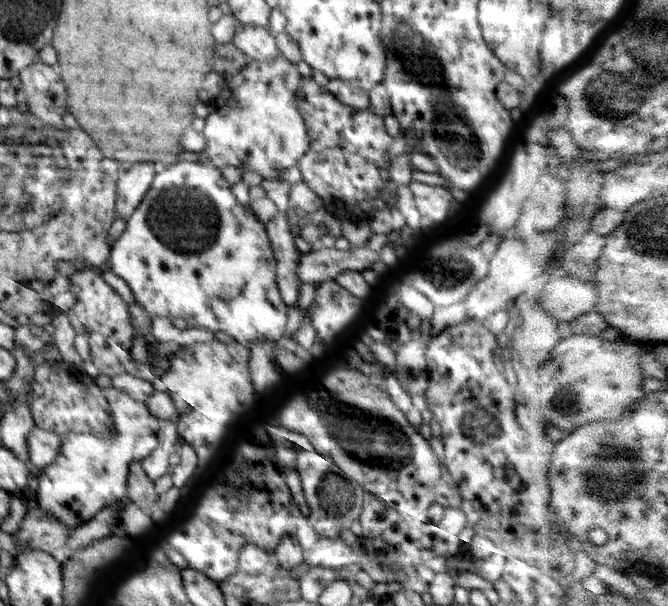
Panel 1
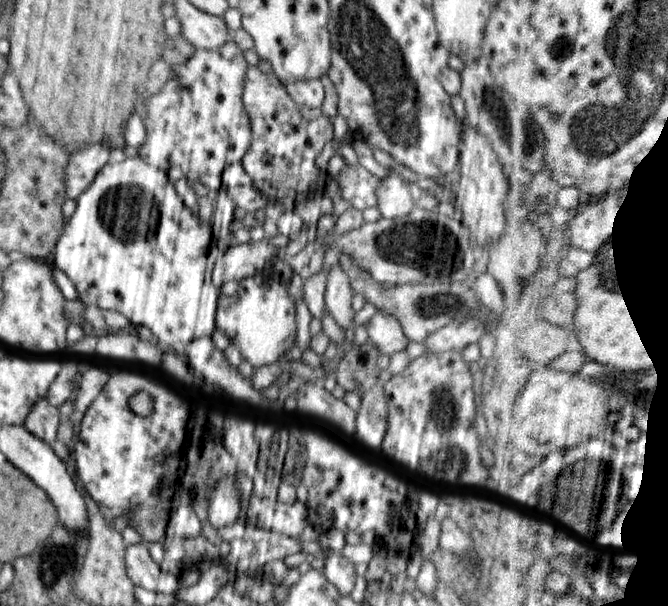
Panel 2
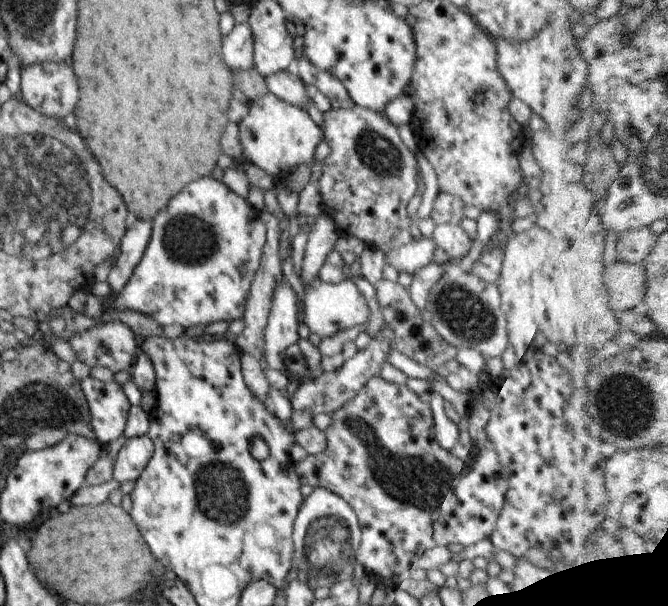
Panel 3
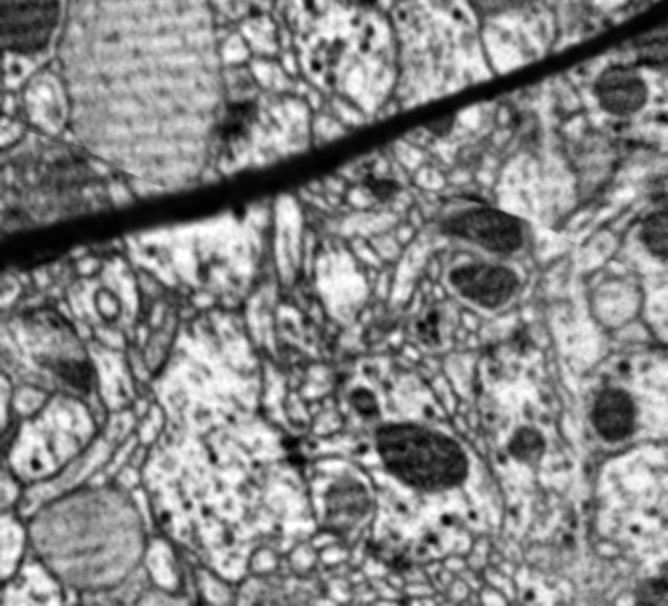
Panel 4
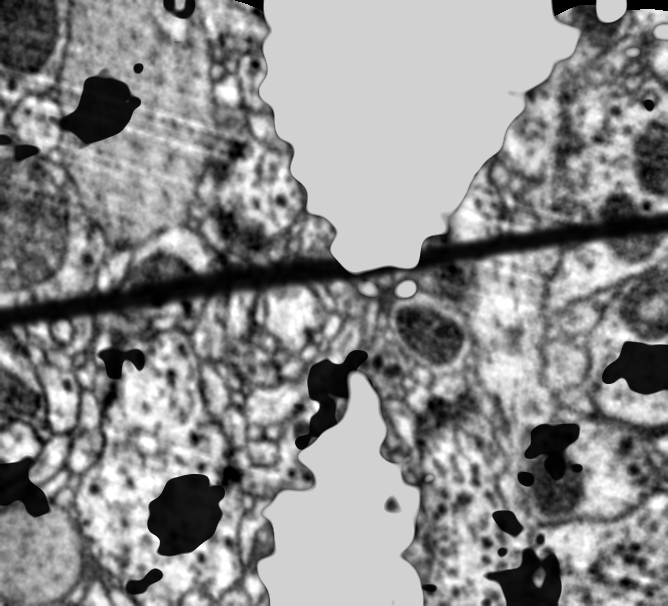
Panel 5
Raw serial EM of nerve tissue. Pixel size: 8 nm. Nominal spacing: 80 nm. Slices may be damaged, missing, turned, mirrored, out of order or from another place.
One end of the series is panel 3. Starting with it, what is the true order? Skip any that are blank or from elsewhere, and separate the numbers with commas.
3, 5, 4, 1, 2

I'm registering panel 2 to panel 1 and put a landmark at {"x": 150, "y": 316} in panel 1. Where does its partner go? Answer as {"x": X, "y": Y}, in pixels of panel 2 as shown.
{"x": 89, "y": 309}

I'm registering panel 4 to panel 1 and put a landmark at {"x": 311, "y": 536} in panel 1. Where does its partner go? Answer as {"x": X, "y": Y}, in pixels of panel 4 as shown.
{"x": 318, "y": 531}

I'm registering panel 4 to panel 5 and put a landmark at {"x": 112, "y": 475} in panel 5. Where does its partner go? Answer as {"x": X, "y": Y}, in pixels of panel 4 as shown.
{"x": 178, "y": 450}

